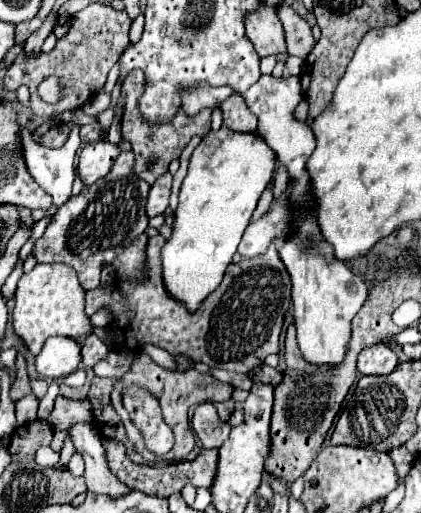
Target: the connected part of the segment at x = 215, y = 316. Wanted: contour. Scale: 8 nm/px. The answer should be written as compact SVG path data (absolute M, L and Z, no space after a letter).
M154 236L148 240L146 246L146 276L142 280L116 276L110 288L94 288L86 292L86 314L92 316L94 312L106 308L112 314L112 324L106 328L110 334L110 350L116 352L140 352L144 344L154 344L168 350L174 356L188 356L192 362L208 364L210 368L232 370L248 374L256 366L264 362L268 354L278 354L278 340L284 324L284 314L290 306L290 276L276 252L274 246L254 260L240 260L238 264L230 264L222 284L204 300L198 312L188 312L184 304L170 298L162 282L162 264L160 264L160 250L166 244L162 236Z

